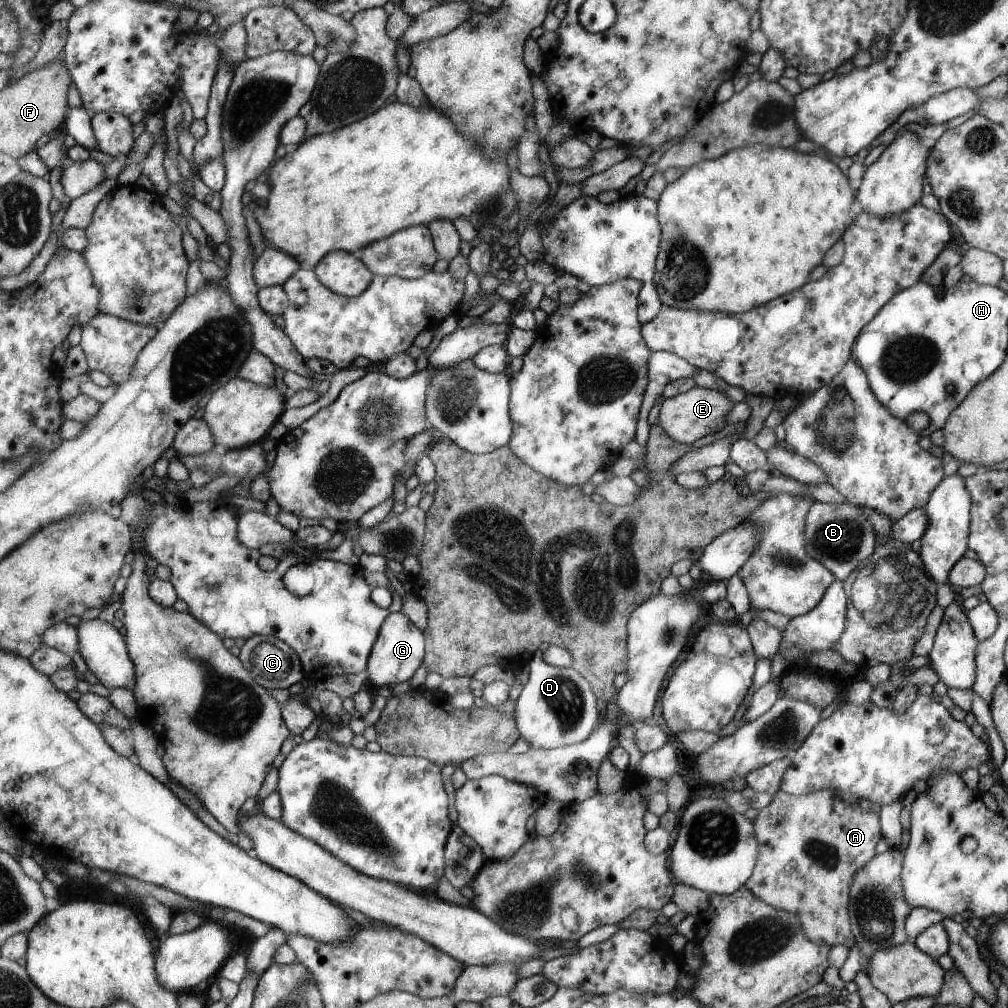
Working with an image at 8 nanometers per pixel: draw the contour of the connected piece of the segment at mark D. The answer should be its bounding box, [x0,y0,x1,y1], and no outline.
[517,654,600,749]

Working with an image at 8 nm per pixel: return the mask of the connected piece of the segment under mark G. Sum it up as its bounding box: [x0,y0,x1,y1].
[365,610,425,688]

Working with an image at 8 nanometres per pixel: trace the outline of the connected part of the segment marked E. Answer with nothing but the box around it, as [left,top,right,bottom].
[653,386,733,445]

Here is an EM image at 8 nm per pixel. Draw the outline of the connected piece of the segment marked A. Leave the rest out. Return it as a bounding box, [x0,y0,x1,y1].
[745,789,883,950]

